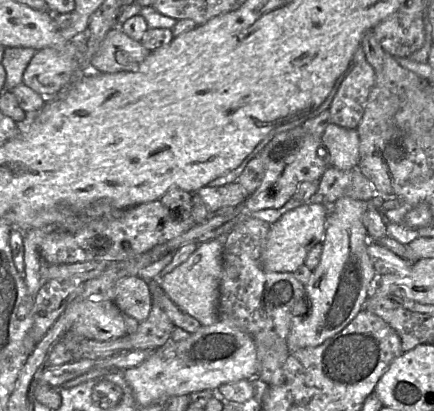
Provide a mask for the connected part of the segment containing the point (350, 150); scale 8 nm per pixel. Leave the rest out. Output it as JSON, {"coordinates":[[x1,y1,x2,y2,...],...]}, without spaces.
{"coordinates":[[330,123,320,138,327,151,330,166,341,170,358,166,360,139,357,129]]}

